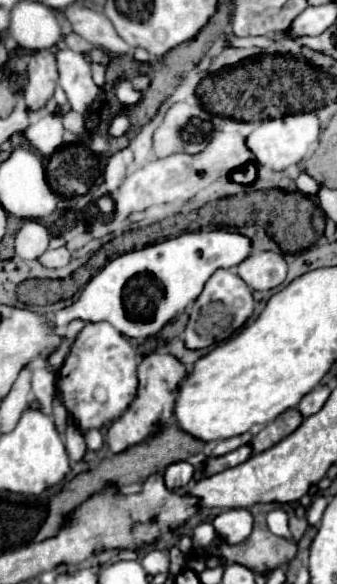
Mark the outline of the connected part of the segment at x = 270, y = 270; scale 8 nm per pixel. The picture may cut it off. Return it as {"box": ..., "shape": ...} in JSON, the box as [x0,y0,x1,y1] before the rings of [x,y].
{"box":[234,253,286,291],"shape":[[[252,253],[242,265],[234,269],[246,285],[256,291],[278,287],[286,279],[286,261],[280,253]]]}

